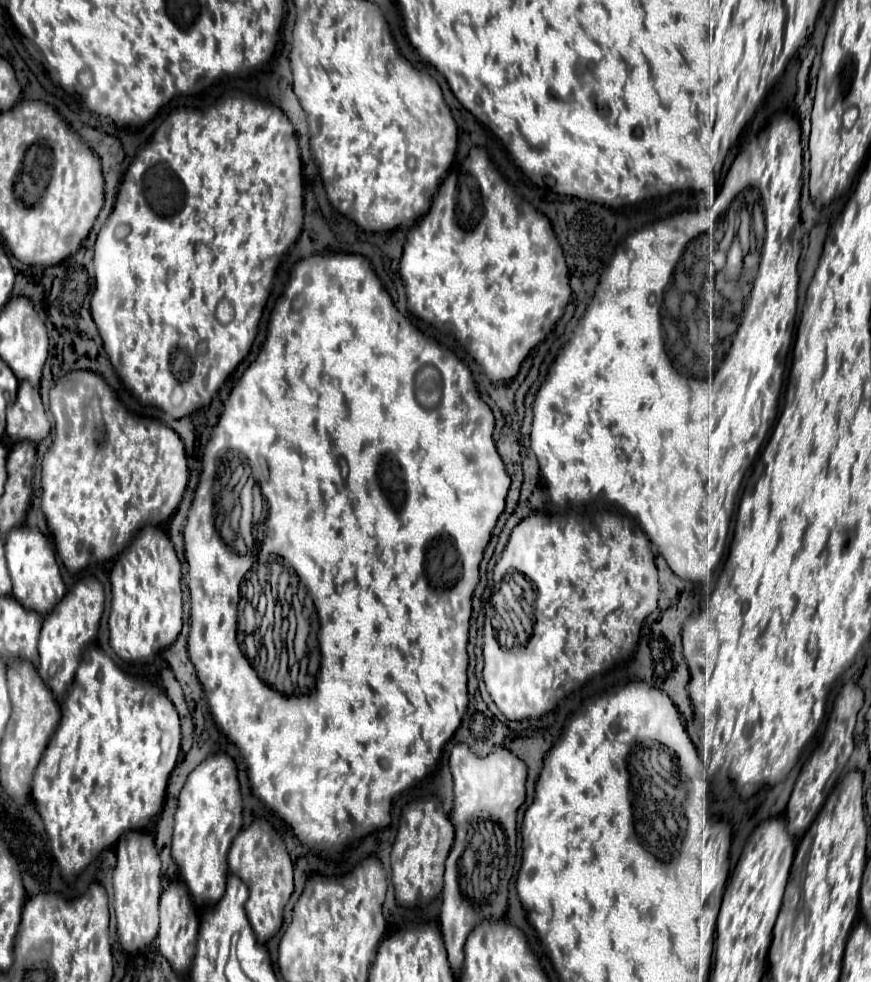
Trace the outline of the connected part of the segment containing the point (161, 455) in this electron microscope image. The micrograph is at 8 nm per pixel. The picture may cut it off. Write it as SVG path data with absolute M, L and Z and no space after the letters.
M69 371L49 393L55 439L41 463L41 511L53 533L65 567L75 573L89 563L115 559L143 525L163 525L179 507L189 481L181 437L157 419L137 417L125 409L111 385L93 371Z

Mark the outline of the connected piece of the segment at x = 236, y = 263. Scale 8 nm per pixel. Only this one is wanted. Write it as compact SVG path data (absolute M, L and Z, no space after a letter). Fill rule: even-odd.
M225 96L202 111L190 108L174 110L159 125L159 129L153 133L149 143L143 149L139 149L137 157L129 165L129 169L123 177L123 183L121 183L121 193L117 193L113 213L109 215L105 227L99 231L97 241L95 241L95 253L93 253L95 293L91 299L91 313L99 327L99 333L103 337L103 345L111 359L111 365L115 367L115 371L119 373L123 383L135 395L139 395L139 401L143 405L157 405L169 415L183 417L183 415L193 413L199 407L205 407L211 403L213 395L223 387L225 377L249 353L251 343L257 335L257 325L263 315L263 307L269 297L275 269L277 269L281 257L289 251L289 247L299 237L301 223L303 223L301 155L299 155L299 147L297 147L295 129L279 107L275 107L271 103L263 103L259 99ZM221 299L233 299L233 305L235 305L235 319L227 325L221 325L215 317L215 309ZM177 353L187 353L187 357L191 359L191 377L187 379L189 395L179 405L173 403L173 379L177 379L173 373L173 355L177 355Z

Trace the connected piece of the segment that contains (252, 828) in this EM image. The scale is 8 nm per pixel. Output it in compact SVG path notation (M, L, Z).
M255 819L249 827L239 831L239 835L235 837L235 841L229 849L229 871L239 875L243 879L243 883L249 887L249 899L245 903L245 911L247 911L247 917L251 921L251 927L253 927L257 939L261 943L267 943L279 931L279 927L283 923L283 909L293 893L293 861L287 853L281 833L271 825L271 821Z

